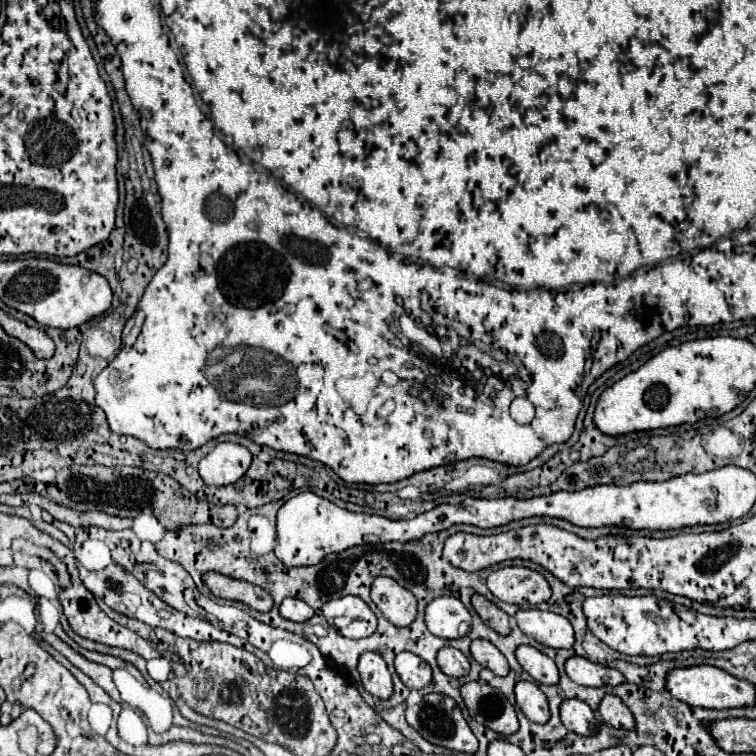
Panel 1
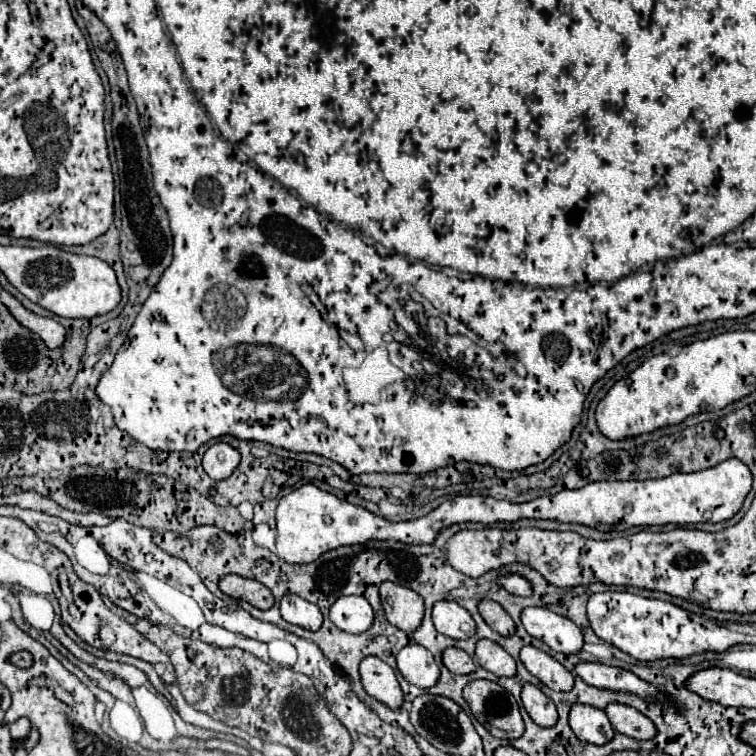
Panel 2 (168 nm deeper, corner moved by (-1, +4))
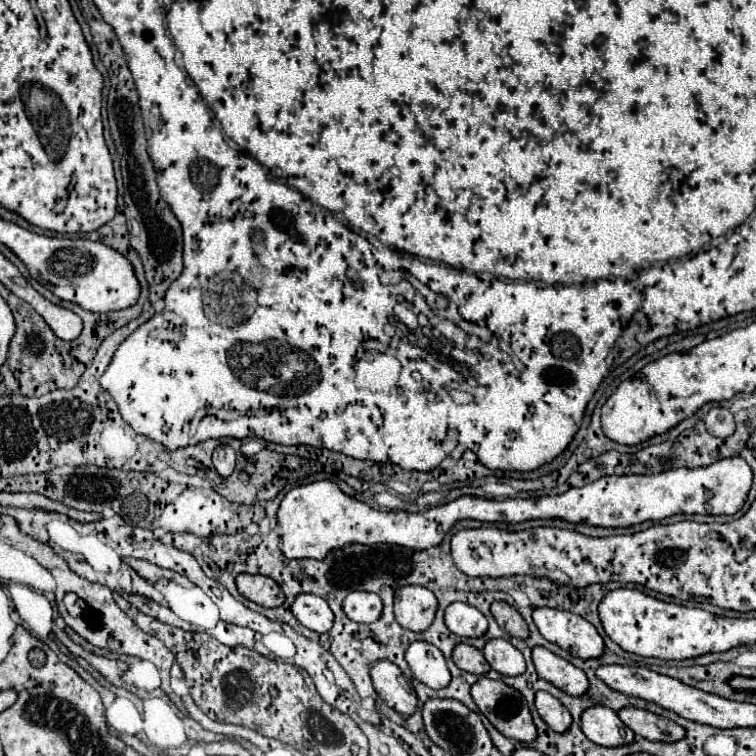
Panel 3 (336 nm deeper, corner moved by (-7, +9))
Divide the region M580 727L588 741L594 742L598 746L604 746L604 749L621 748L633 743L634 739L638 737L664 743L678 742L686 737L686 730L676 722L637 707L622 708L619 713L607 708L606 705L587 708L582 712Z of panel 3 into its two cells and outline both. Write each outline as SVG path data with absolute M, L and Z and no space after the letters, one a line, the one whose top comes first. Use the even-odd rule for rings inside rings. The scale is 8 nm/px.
M597 705L584 710L580 727L588 741L604 746L604 749L621 748L633 743L637 738L633 730L621 722L618 712L607 708L606 705Z
M625 707L620 710L618 715L621 722L631 728L637 738L674 743L686 737L686 730L676 722L641 708Z

